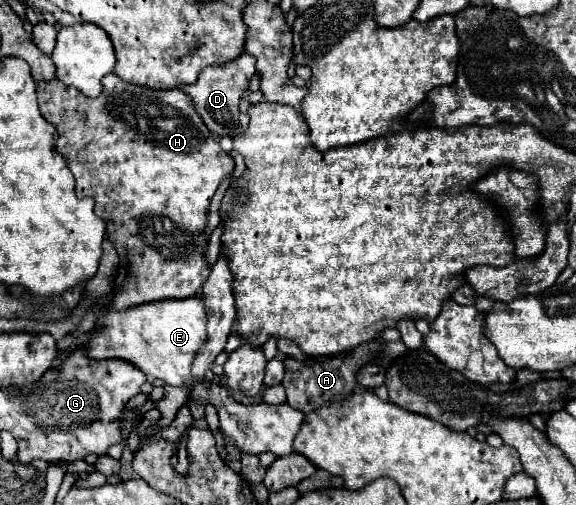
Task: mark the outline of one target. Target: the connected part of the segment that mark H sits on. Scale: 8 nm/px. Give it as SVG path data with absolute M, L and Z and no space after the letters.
M110 73L104 77L104 89L100 93L100 97L90 99L84 97L84 93L80 93L78 89L68 89L62 81L54 79L50 83L38 85L38 103L40 103L40 111L42 115L56 127L58 131L58 141L56 141L56 149L58 153L68 159L68 167L76 177L76 195L78 197L92 197L96 201L96 215L102 217L108 223L108 239L114 243L118 255L120 255L120 263L118 263L118 275L116 275L116 283L114 283L114 301L112 305L108 305L108 309L112 311L124 311L124 309L132 309L136 305L144 305L144 303L154 303L154 301L164 301L164 299L186 299L186 297L194 297L204 281L210 275L210 265L206 261L206 251L208 251L208 239L204 237L204 229L208 225L208 207L212 201L212 195L216 193L218 185L222 183L224 177L228 177L234 171L234 159L222 151L220 143L212 137L210 129L204 125L204 121L200 121L200 115L196 113L194 105L192 105L192 97L188 97L184 91L180 89L170 89L170 91L154 91L154 89L144 89L140 85L130 85L126 81L122 81L116 73Z

